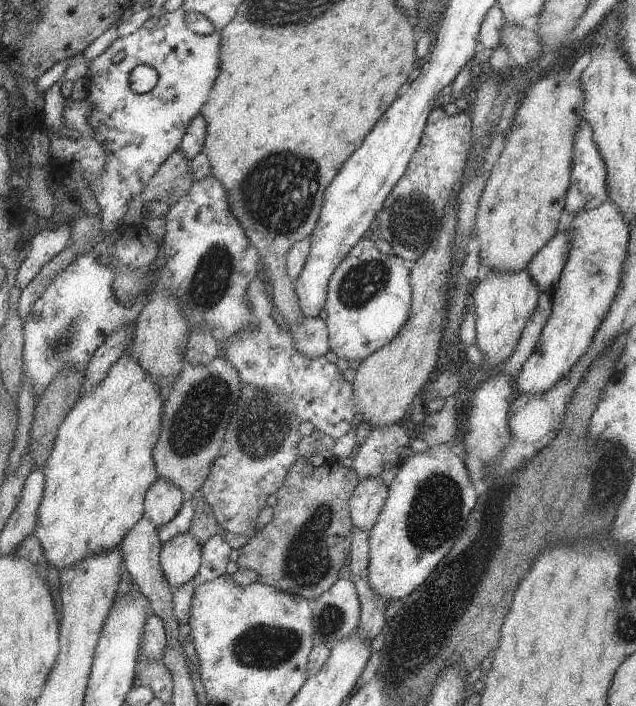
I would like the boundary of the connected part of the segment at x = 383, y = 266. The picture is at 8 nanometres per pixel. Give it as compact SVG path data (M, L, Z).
M372 238L360 239L358 244L344 257L334 274L330 277L325 300L328 344L337 358L348 362L362 362L373 352L380 350L385 344L390 344L406 324L411 309L411 284L409 281L410 268L405 266L404 260L396 255L382 254L374 244Z

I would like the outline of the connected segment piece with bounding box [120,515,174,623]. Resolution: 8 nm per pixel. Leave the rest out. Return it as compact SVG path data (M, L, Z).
M143 515L134 525L134 528L124 537L120 546L120 553L124 562L124 568L129 572L134 584L139 587L139 591L150 601L152 612L165 623L174 618L174 590L165 579L160 566L159 554L163 543L159 539L158 533L158 528L155 527L155 524L152 524L146 515Z

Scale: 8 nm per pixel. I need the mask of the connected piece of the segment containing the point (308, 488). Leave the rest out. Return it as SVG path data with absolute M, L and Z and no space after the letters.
M298 459L288 471L286 475L285 482L283 486L279 489L280 492L276 492L277 505L276 508L273 508L273 519L269 522L264 528L260 529L255 536L249 539L249 541L242 547L238 549L239 556L236 562L240 569L250 569L253 570L259 577L258 581L264 583L265 585L272 584L274 588L280 588L288 594L298 594L306 598L306 600L316 601L317 598L320 598L324 592L330 590L330 587L340 578L344 577L344 574L340 574L344 562L346 562L346 554L349 554L350 543L353 542L353 534L355 533L355 526L353 525L351 516L350 516L350 505L349 500L354 492L356 486L359 483L359 475L355 470L348 470L348 467L344 468L342 464L334 462L334 460L328 460L324 466L316 468L310 464L310 460L306 462L306 459Z

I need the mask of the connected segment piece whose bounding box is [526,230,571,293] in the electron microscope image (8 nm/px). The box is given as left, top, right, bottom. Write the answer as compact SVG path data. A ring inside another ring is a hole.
M558 230L536 253L526 268L540 292L551 292L560 280L564 265L569 257L571 241L564 230Z

